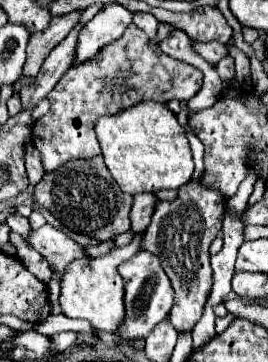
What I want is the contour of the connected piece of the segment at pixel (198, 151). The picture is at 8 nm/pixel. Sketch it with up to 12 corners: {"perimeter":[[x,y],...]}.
{"perimeter":[[187,132],[195,165],[192,180],[204,172],[204,145]]}

